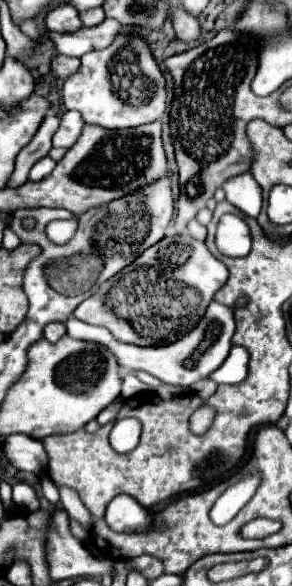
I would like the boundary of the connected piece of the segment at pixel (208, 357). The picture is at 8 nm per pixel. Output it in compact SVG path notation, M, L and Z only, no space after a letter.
M211 302L205 310L205 316L201 318L201 322L183 338L175 340L173 344L167 346L135 346L135 344L125 344L113 338L113 334L109 334L109 330L105 330L103 326L91 326L85 324L77 318L69 318L65 322L67 328L67 336L75 338L75 340L85 340L85 342L95 342L105 346L107 350L111 350L117 358L117 364L129 372L149 372L151 376L159 378L165 384L173 384L173 386L185 386L189 388L191 384L207 378L213 370L217 370L229 350L231 350L231 336L235 332L235 322L233 322L233 312L231 308L219 304L219 302Z

